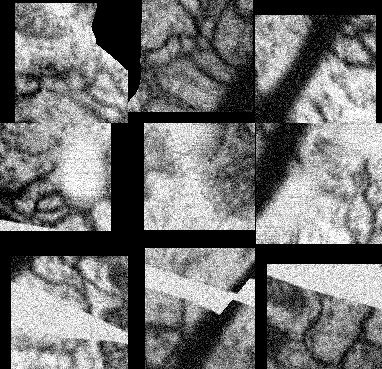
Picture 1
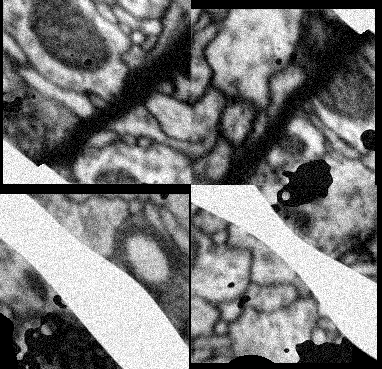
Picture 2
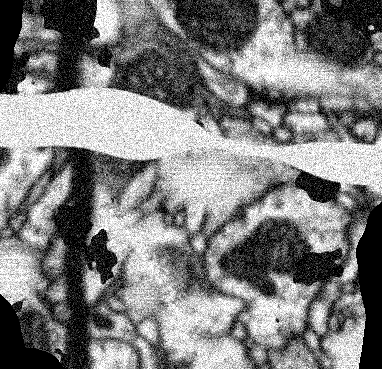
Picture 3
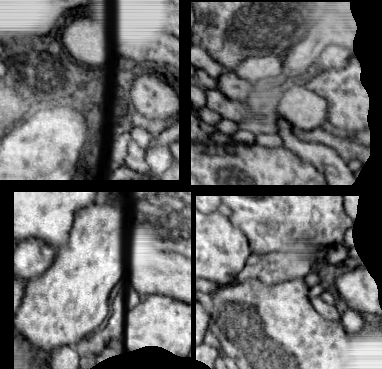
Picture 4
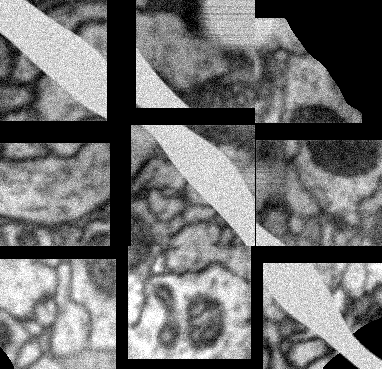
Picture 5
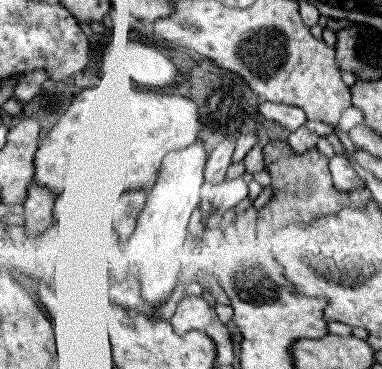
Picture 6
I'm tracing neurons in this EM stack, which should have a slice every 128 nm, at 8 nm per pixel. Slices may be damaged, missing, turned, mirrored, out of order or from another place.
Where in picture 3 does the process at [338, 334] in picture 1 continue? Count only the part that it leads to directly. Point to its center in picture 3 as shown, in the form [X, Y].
[37, 232]

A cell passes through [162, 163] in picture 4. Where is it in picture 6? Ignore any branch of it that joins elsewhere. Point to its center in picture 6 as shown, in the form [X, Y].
[246, 224]

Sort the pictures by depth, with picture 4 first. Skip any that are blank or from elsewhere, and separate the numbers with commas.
4, 2, 5, 3, 6, 1

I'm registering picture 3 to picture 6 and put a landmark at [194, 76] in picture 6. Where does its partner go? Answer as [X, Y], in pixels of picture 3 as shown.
[147, 24]

